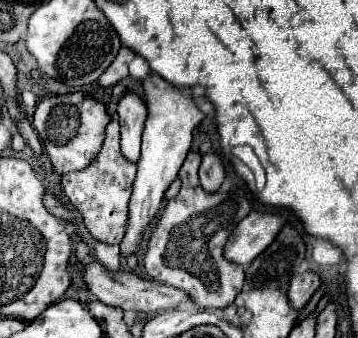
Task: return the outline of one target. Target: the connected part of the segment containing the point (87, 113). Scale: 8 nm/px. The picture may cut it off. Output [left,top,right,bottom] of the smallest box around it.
[33,91,111,177]

